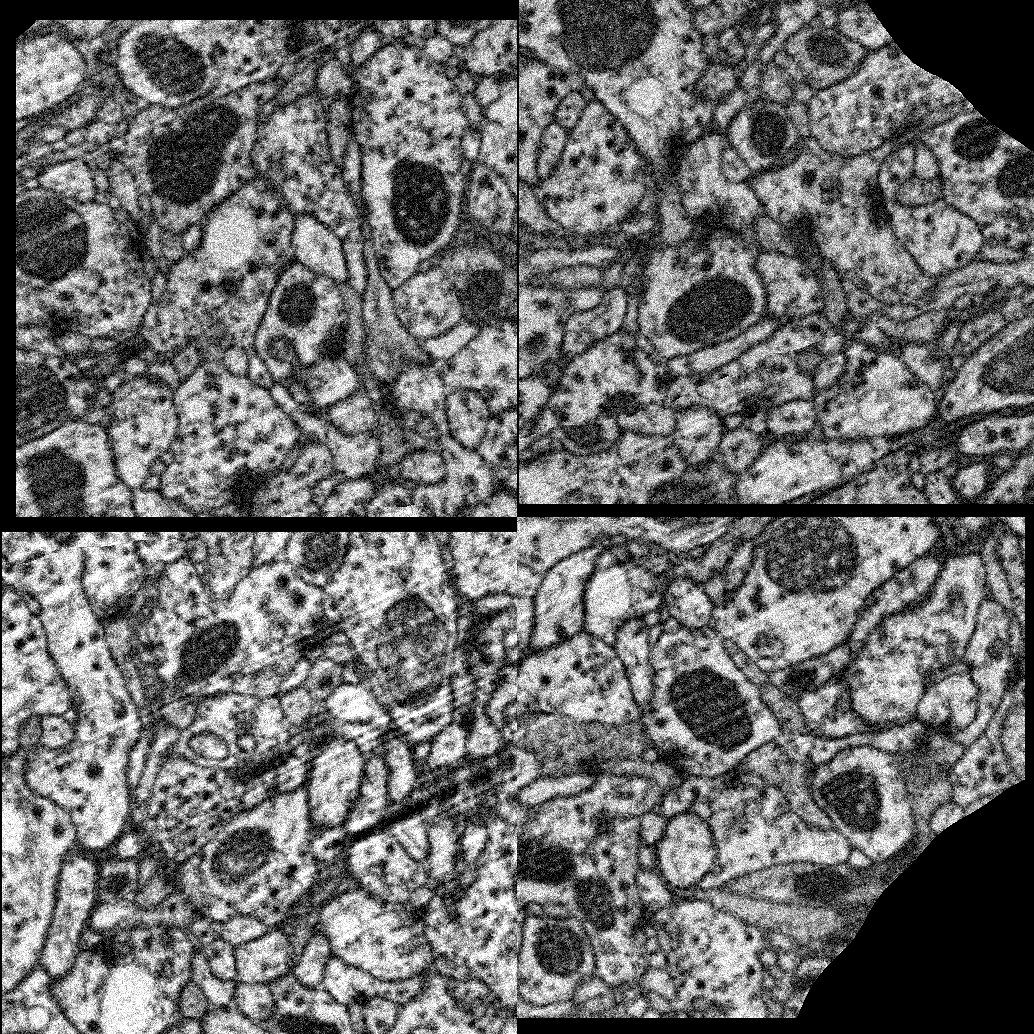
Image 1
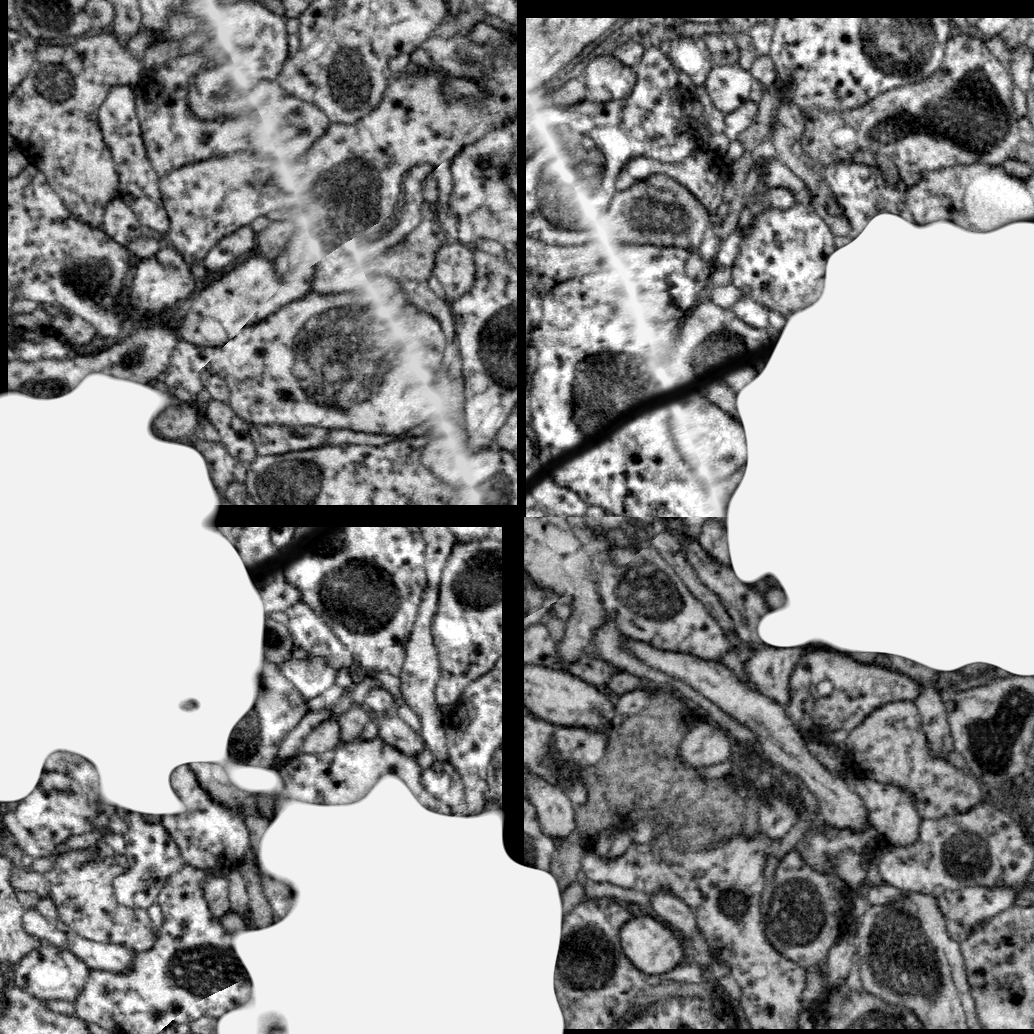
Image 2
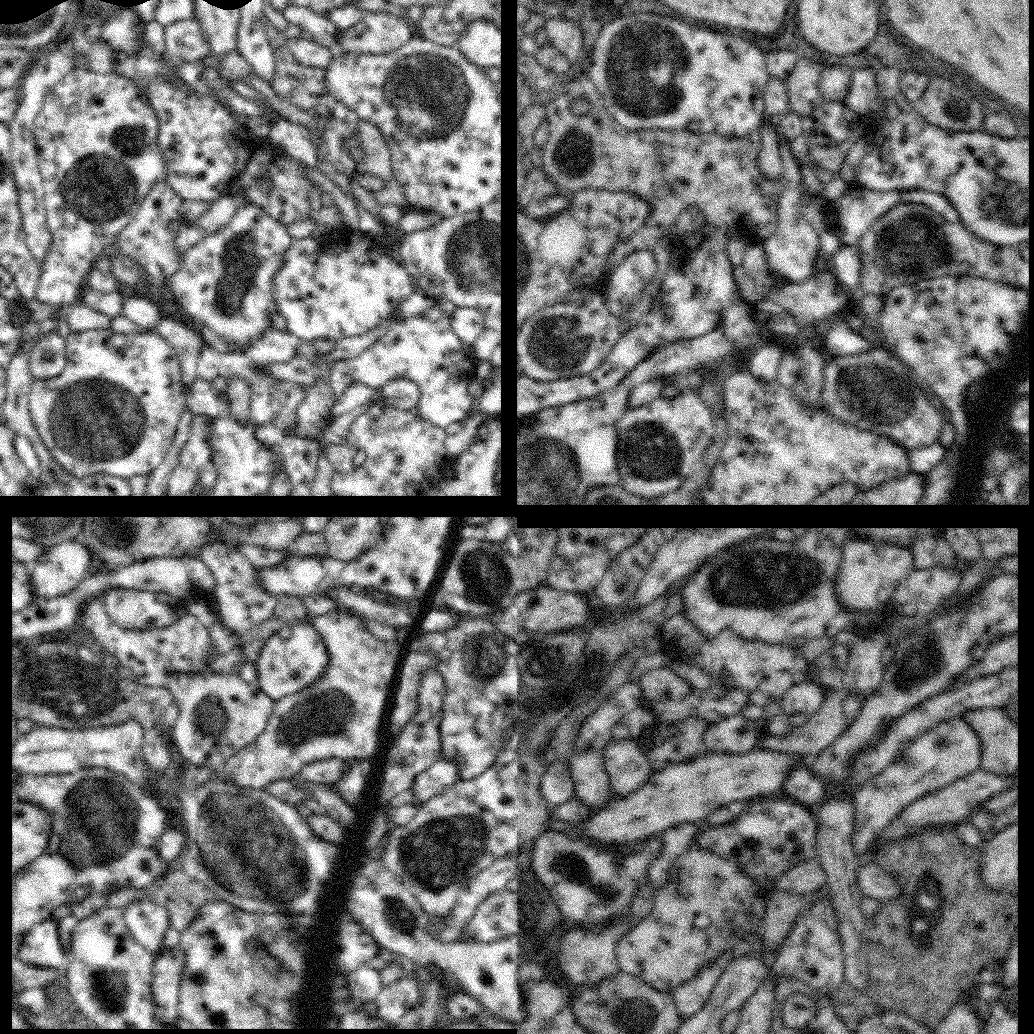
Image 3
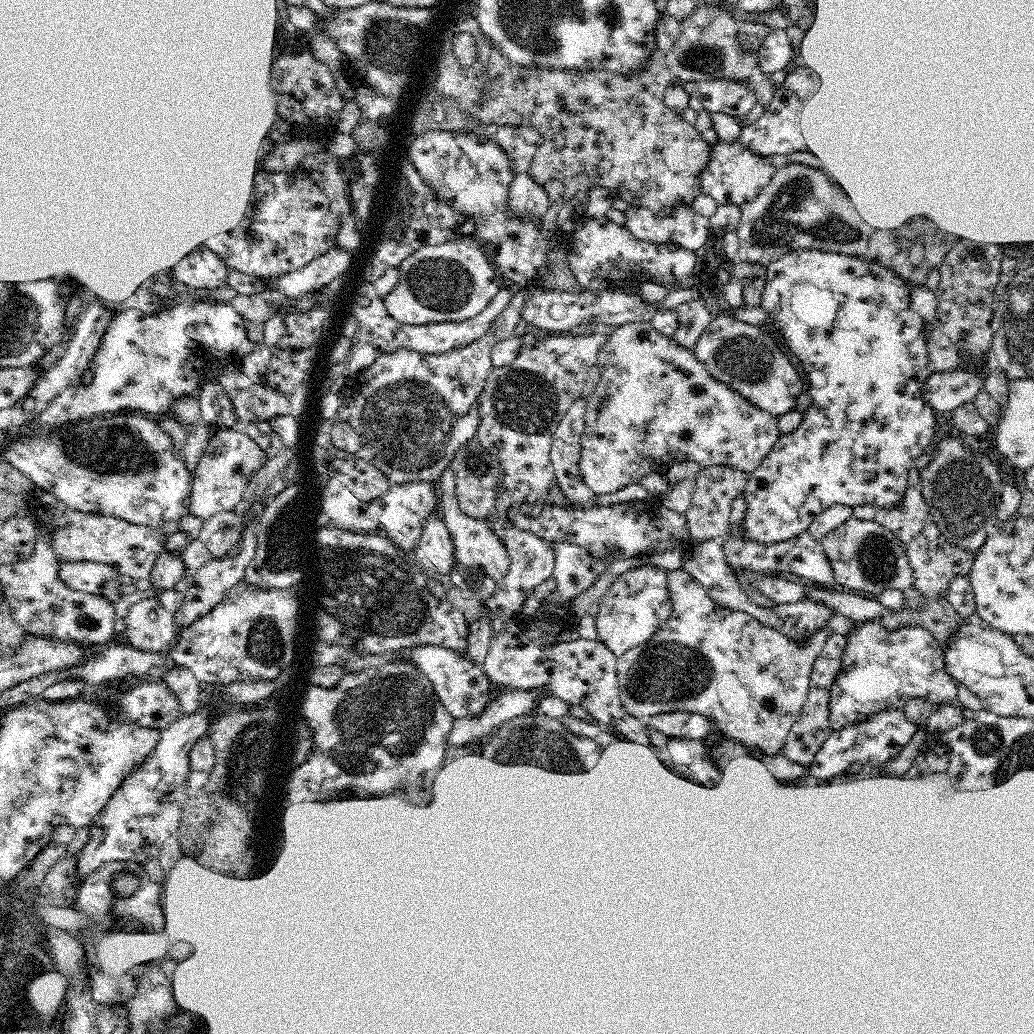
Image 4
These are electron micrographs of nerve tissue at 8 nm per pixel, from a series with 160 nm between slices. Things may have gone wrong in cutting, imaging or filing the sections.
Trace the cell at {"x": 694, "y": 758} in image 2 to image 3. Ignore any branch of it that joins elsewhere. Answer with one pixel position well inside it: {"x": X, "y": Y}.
{"x": 874, "y": 883}

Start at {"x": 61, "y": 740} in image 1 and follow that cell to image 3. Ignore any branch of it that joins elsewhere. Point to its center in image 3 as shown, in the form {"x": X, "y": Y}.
{"x": 625, "y": 573}

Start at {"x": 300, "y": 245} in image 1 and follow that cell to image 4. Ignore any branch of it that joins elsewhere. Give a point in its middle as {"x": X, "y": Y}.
{"x": 528, "y": 199}

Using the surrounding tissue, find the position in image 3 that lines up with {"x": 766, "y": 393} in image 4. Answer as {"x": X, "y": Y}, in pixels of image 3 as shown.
{"x": 917, "y": 432}

